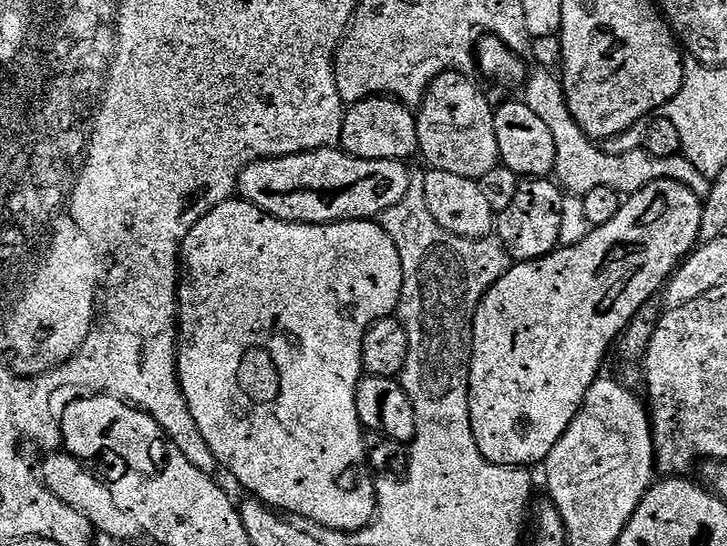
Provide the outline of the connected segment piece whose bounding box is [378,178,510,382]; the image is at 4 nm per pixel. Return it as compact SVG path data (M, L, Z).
M420 178L413 179L406 198L382 213L378 223L394 238L398 258L402 258L404 281L398 317L409 340L403 379L415 382L424 376L421 369L428 368L428 360L432 360L432 368L464 368L464 360L472 360L472 323L478 306L510 267L504 245L492 238L468 240L438 226L434 214L428 212Z

